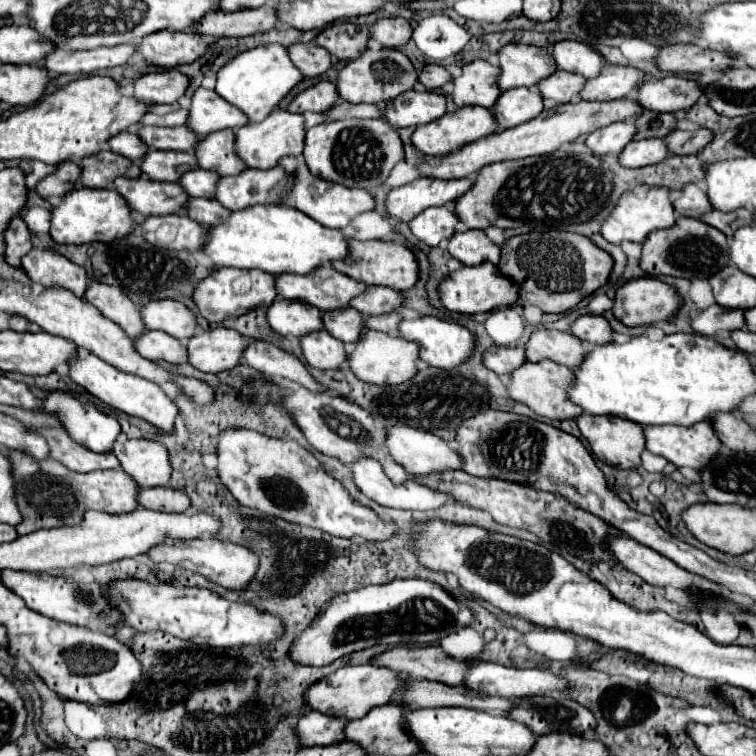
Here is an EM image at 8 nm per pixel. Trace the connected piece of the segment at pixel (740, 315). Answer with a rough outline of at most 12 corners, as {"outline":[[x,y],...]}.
{"outline":[[710,305],[692,321],[700,335],[744,327],[742,309]]}

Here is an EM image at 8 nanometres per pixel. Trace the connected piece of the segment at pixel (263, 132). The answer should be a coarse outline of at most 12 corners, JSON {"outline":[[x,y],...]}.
{"outline":[[274,109],[236,131],[236,155],[254,169],[302,155],[304,117]]}

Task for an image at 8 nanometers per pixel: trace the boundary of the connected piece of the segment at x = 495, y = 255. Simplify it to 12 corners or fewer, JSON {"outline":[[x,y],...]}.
{"outline":[[484,231],[456,233],[448,253],[464,265],[498,265],[500,247]]}

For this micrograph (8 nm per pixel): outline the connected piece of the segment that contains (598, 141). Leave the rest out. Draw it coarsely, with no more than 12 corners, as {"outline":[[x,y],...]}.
{"outline":[[634,121],[592,131],[586,145],[596,155],[618,155],[636,133]]}

